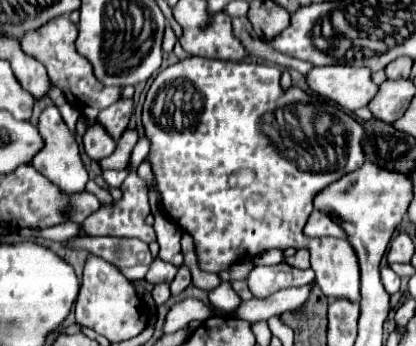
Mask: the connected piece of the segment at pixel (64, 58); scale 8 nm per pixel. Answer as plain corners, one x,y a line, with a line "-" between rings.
62,16
62,18
48,22
40,30
26,34
22,40
22,50
26,54
32,54
32,58
36,58
38,62
42,62
46,66
52,84
56,84
64,92
64,96
72,108
76,108
86,118
96,118
100,110
108,108
110,104
114,104
120,98
120,88
102,86
94,78
90,62
76,52
76,46
74,46
76,36
78,36
78,28
68,20
68,16

